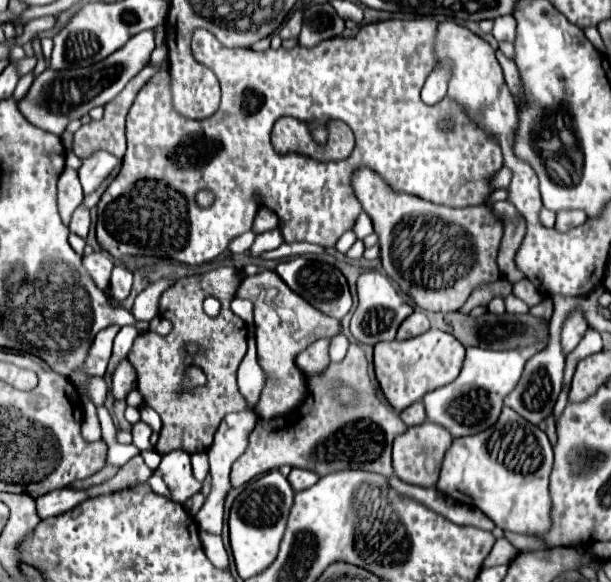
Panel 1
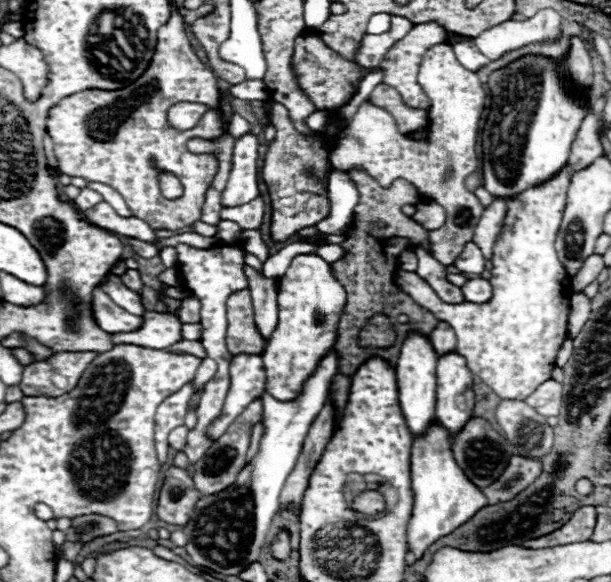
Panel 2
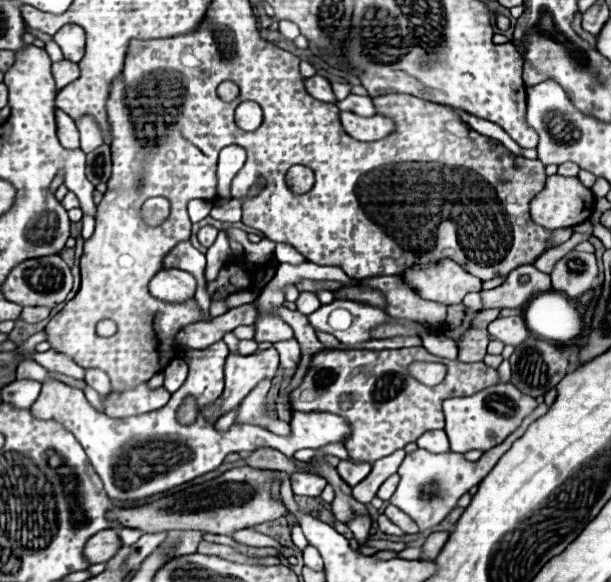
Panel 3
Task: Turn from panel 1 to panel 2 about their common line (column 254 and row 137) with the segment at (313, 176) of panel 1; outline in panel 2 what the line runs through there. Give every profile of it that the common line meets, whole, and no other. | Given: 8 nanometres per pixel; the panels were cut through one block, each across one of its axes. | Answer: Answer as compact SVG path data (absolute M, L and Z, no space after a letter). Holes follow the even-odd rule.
M172 10L168 24L158 32L154 58L142 78L122 90L82 90L50 108L46 130L54 140L60 170L68 176L112 186L122 194L132 216L148 222L154 230L176 230L194 224L200 220L206 190L218 172L218 160L210 154L192 154L186 142L192 138L218 138L226 126L216 110L208 110L194 128L176 130L168 124L168 108L178 102L218 106L218 84L214 72L194 54L182 16ZM160 170L180 178L184 186L180 198L168 200L162 196L158 186Z

